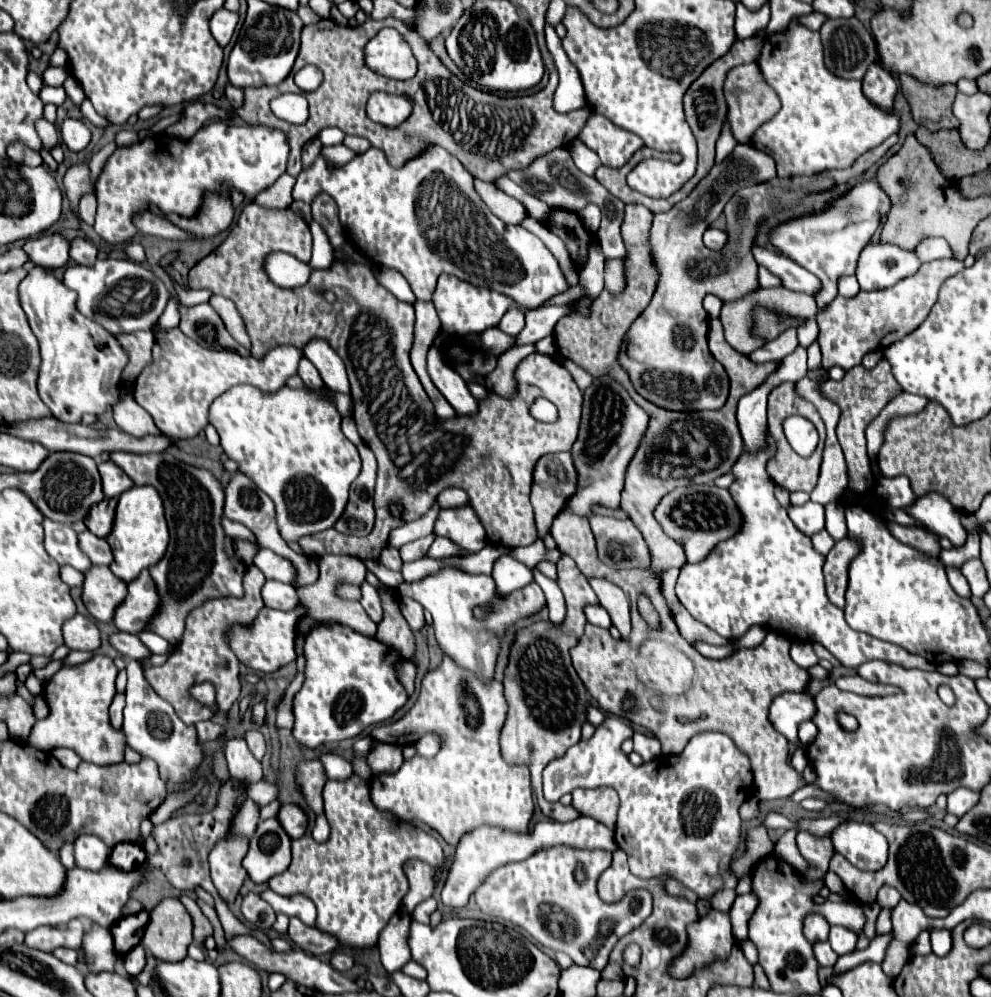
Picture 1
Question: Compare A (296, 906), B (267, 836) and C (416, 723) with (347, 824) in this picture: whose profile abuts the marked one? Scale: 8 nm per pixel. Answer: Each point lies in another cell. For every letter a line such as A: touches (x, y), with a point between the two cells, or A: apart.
A: touches (299, 893)
B: touches (287, 866)
C: touches (380, 809)

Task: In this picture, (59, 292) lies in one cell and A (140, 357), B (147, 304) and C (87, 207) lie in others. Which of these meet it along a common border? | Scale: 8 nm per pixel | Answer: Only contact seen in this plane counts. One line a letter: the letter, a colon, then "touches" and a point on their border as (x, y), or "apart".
A: touches (128, 358)
B: touches (83, 314)
C: apart

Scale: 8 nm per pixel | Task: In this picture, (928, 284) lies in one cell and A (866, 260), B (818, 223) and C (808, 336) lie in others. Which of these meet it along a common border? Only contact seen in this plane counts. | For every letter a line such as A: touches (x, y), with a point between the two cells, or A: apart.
A: touches (894, 283)
B: touches (828, 305)
C: touches (818, 328)

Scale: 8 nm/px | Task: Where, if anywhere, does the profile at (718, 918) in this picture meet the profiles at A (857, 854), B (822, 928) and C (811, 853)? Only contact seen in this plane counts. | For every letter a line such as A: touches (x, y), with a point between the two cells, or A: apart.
A: apart
B: apart
C: apart

